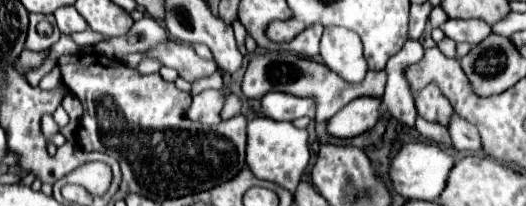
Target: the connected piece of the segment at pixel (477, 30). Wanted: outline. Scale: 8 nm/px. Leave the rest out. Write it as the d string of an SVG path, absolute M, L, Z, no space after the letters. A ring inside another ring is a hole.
M448 19L446 23L440 25L446 37L450 37L456 43L470 43L478 45L482 39L486 39L492 33L492 27L486 21L478 19Z

